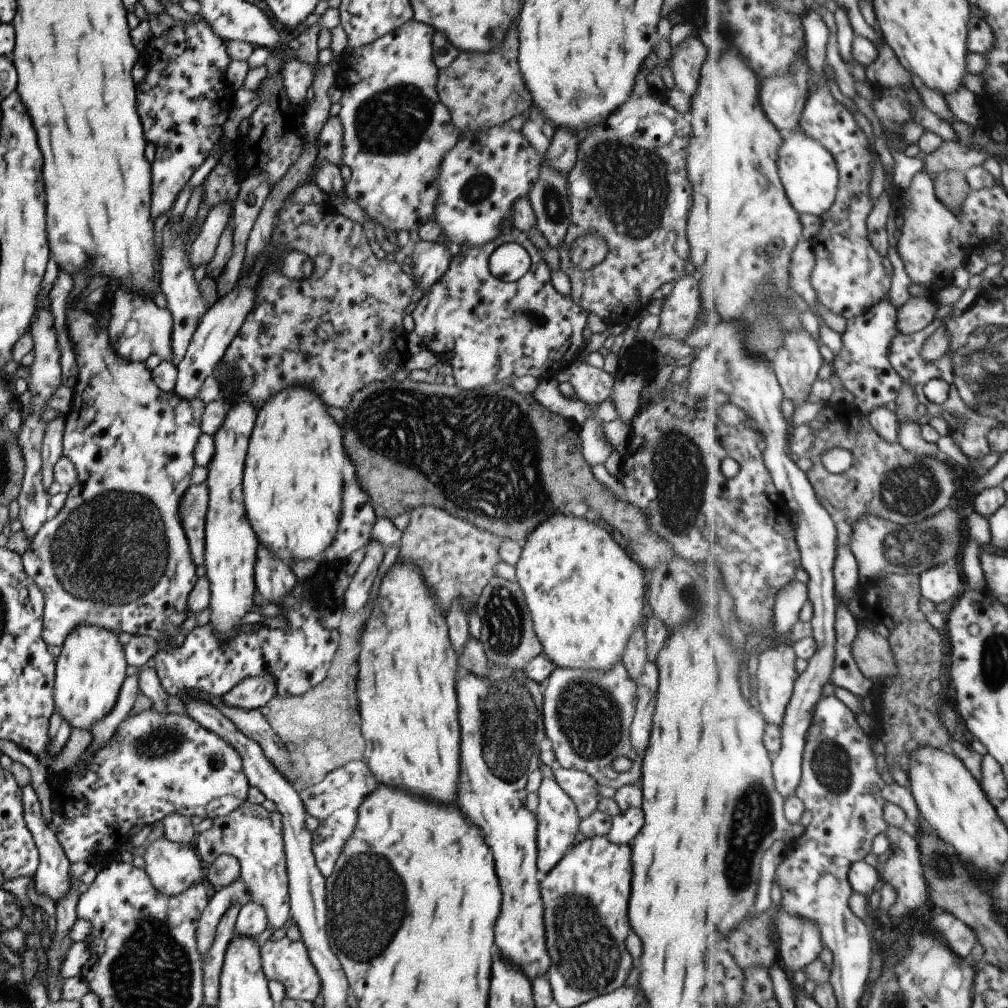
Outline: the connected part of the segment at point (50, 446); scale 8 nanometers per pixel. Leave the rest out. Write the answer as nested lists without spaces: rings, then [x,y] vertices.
[[[64,415],[56,416],[54,420],[45,424],[40,456],[41,474],[46,491],[48,491],[48,486],[50,486],[52,482],[55,482],[53,478],[54,464],[56,464],[60,456],[63,456],[65,429],[66,422]]]

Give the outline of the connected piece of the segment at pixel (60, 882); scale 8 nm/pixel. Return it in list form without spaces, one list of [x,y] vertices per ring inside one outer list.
[[[28,784],[28,786],[25,786],[24,788],[22,787],[22,793],[24,821],[32,834],[32,838],[39,853],[39,866],[33,878],[36,892],[40,894],[40,896],[48,896],[48,898],[52,898],[53,901],[60,900],[60,898],[66,894],[66,890],[70,890],[70,886],[72,886],[72,880],[70,880],[71,863],[64,855],[64,850],[60,847],[54,832],[48,829],[47,822],[42,816],[38,795],[32,785]]]

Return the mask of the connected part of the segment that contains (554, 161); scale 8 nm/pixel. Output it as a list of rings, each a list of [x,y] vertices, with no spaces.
[[[557,128],[553,134],[552,142],[546,150],[546,162],[568,176],[570,170],[574,168],[574,162],[576,162],[578,138],[572,130],[568,128]]]

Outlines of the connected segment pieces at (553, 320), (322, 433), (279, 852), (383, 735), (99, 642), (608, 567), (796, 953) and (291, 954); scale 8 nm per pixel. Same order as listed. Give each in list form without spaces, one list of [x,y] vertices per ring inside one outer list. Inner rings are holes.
[[[512,226],[508,232],[499,234],[481,247],[463,245],[460,254],[451,258],[449,269],[416,304],[411,315],[414,332],[420,338],[420,346],[433,353],[438,360],[450,362],[456,385],[463,391],[475,391],[490,384],[513,380],[529,375],[538,379],[549,379],[562,367],[575,362],[585,348],[583,331],[587,326],[587,313],[574,302],[571,296],[560,294],[552,286],[551,270],[539,249],[528,238],[528,234]],[[506,242],[523,246],[531,258],[530,270],[516,282],[507,283],[492,276],[489,258],[492,252]]]
[[[304,386],[280,390],[257,412],[254,430],[244,464],[243,498],[248,524],[260,544],[272,550],[288,566],[294,558],[316,560],[321,563],[324,552],[334,544],[340,528],[342,512],[342,468],[346,452],[342,446],[342,432],[328,414],[324,402]]]
[[[246,801],[232,814],[212,820],[212,828],[198,834],[195,842],[197,855],[211,865],[220,855],[234,856],[240,864],[240,880],[248,888],[251,901],[256,902],[266,912],[267,926],[273,930],[284,928],[292,918],[290,892],[288,892],[288,872],[284,851],[284,824],[282,816],[268,812],[261,805]]]
[[[397,562],[388,570],[388,574],[382,578],[382,584],[378,588],[378,596],[374,603],[374,608],[367,619],[366,626],[360,634],[359,656],[357,662],[359,666],[358,681],[356,682],[356,696],[358,698],[358,713],[360,718],[361,734],[366,745],[363,761],[370,766],[372,776],[376,776],[378,782],[388,784],[388,786],[400,786],[400,788],[408,788],[412,794],[418,796],[426,796],[426,798],[434,798],[436,802],[452,802],[454,794],[456,794],[456,784],[458,784],[458,772],[460,772],[460,726],[458,726],[458,702],[456,702],[456,688],[454,688],[454,680],[461,669],[456,652],[450,644],[448,638],[448,626],[444,622],[444,614],[438,606],[438,600],[430,594],[423,576],[420,576],[420,568],[416,568],[416,564],[408,564],[408,562]]]
[[[84,626],[68,634],[62,653],[56,660],[53,685],[53,709],[70,730],[92,732],[92,724],[104,718],[116,704],[120,688],[128,676],[128,664],[118,635],[106,628]]]
[[[559,510],[528,534],[515,568],[516,581],[524,594],[542,654],[555,668],[610,672],[623,660],[626,642],[634,626],[642,620],[646,571],[620,548],[608,530],[584,517],[566,516]]]
[[[784,912],[778,925],[780,961],[793,972],[816,962],[824,952],[823,932],[818,923],[802,915]]]
[[[285,936],[282,940],[268,940],[260,948],[263,972],[268,981],[282,982],[286,989],[285,998],[304,1000],[314,1003],[321,993],[321,981],[316,968],[310,961],[308,950],[301,941],[294,941]]]

